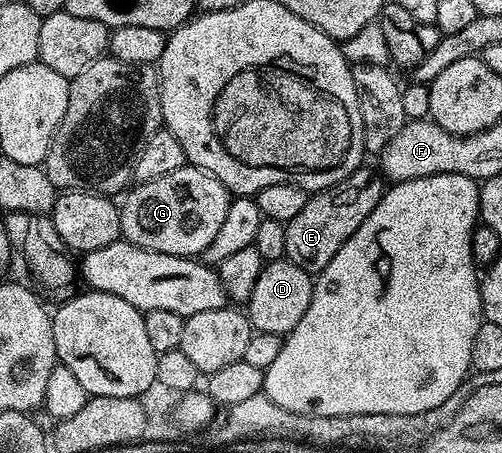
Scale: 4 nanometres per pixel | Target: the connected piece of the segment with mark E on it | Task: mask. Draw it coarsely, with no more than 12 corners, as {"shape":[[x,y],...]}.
{"shape":[[374,168],[312,192],[285,222],[285,257],[312,275],[385,192]]}

